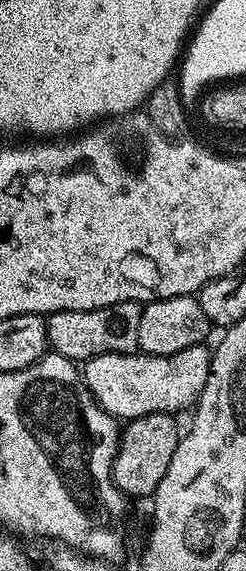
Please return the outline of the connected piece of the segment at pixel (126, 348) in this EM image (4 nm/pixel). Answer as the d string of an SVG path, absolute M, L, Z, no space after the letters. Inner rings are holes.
M138 300L117 302L97 310L65 310L46 317L47 343L50 351L76 362L86 362L95 356L116 352L129 355L139 352L137 329L141 323L143 304Z

